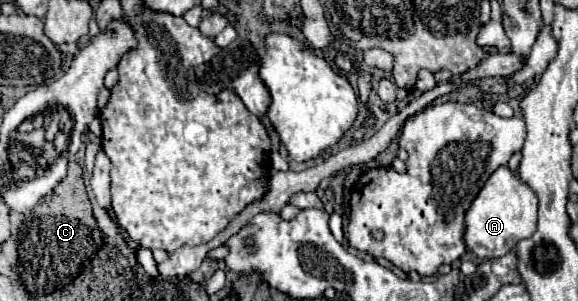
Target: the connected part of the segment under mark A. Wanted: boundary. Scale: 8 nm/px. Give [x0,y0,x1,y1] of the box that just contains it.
[466,166,538,260]

